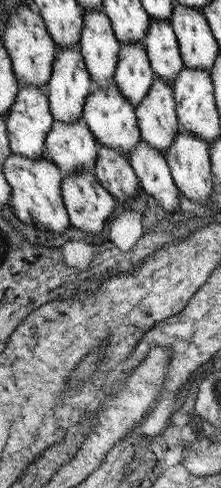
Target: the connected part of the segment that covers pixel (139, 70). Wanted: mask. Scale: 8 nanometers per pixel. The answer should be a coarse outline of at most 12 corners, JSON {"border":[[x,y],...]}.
{"border":[[140,42],[118,50],[114,84],[136,108],[154,82]]}

